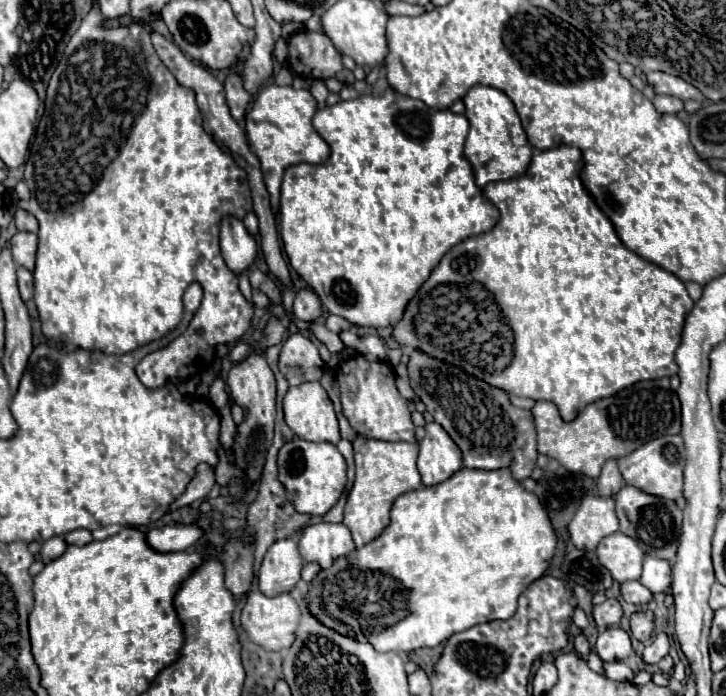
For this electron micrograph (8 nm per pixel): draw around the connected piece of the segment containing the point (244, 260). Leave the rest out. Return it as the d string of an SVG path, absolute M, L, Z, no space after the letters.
M226 215L220 225L220 249L226 265L240 275L246 267L254 263L258 245L254 237L244 227L242 219L234 215Z

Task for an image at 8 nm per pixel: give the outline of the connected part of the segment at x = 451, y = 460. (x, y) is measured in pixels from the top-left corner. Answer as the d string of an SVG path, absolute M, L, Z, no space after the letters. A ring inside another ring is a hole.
M434 421L426 425L426 437L420 441L418 471L424 485L438 485L462 469L462 453L450 435Z

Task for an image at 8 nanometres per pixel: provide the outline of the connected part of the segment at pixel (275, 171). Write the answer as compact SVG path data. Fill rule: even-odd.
M268 85L260 89L246 113L246 135L250 141L250 151L260 159L274 215L278 215L278 197L284 169L298 163L324 163L330 155L326 141L312 127L314 113L316 99L310 95L310 91L280 85Z

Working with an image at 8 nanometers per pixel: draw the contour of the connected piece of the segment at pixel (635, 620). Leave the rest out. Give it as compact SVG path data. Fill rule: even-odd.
M636 611L630 619L630 627L632 627L632 635L646 643L652 635L652 629L654 629L654 621L652 621L652 611Z

